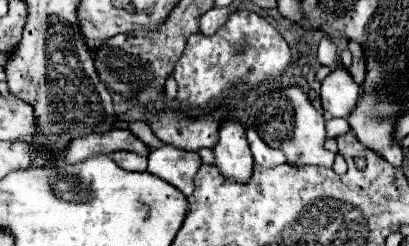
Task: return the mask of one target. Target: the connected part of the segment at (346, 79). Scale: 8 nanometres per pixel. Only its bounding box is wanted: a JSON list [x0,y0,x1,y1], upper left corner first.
[322,68,360,118]

